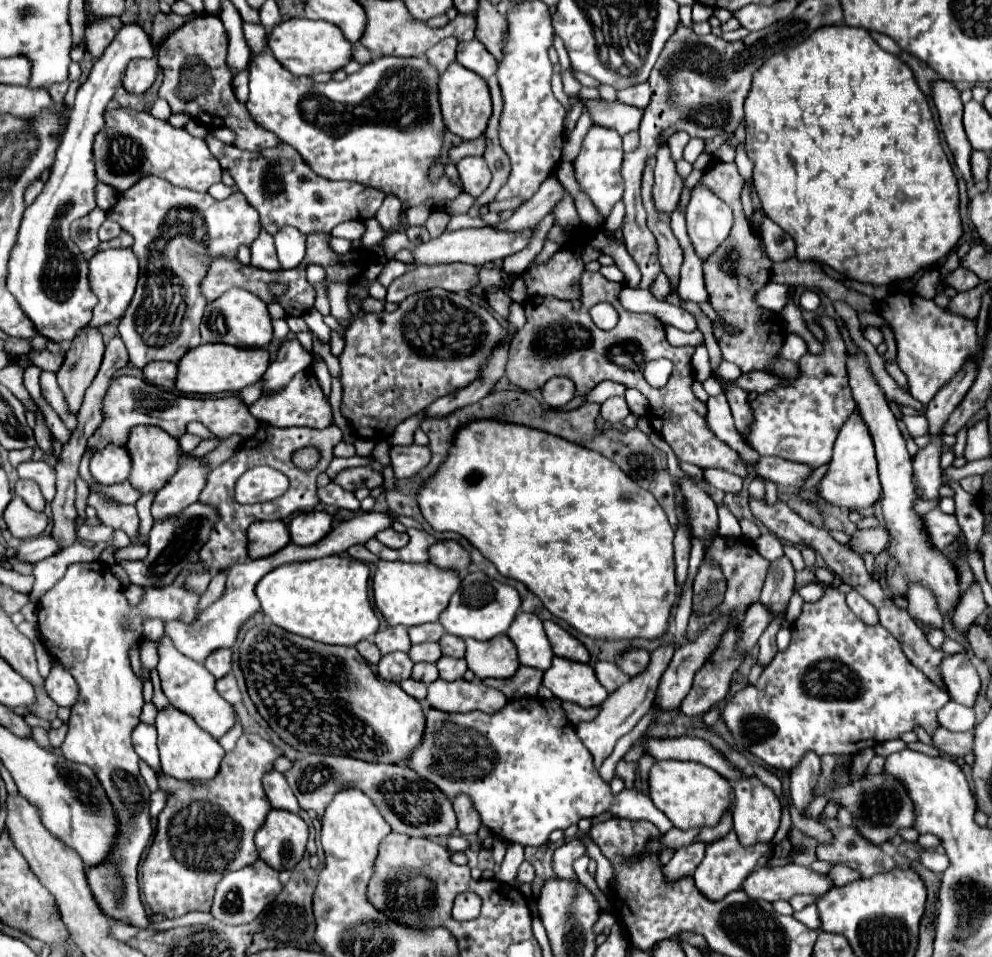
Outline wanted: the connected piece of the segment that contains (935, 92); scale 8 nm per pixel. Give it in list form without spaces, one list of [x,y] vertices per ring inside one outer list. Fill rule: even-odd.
[[[934,80],[932,82],[932,100],[936,104],[938,116],[940,116],[940,124],[942,124],[942,132],[944,138],[954,154],[956,166],[962,172],[968,188],[970,184],[970,154],[972,154],[972,146],[964,134],[964,126],[962,126],[962,100],[960,100],[960,90],[948,82],[948,80]]]

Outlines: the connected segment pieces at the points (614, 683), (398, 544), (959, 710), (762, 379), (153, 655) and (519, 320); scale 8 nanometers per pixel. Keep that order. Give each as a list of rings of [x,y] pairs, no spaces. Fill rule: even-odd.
[[[598,662],[594,666],[594,670],[596,670],[596,676],[598,676],[598,682],[608,690],[608,694],[616,692],[626,680],[630,680],[630,678],[626,678],[626,674],[614,662]]]
[[[392,528],[378,532],[378,534],[376,534],[376,538],[378,538],[382,544],[390,546],[390,548],[402,548],[402,546],[406,546],[406,544],[408,544],[408,540],[410,540],[410,536],[408,536],[406,532],[404,532],[404,534],[400,534],[400,532],[392,530]]]
[[[948,702],[940,712],[938,712],[938,722],[940,726],[954,730],[954,732],[964,732],[964,730],[974,730],[976,726],[976,714],[974,708],[960,706],[958,702]]]
[[[752,370],[752,372],[746,372],[738,378],[738,384],[744,386],[744,390],[756,390],[758,394],[760,392],[766,392],[778,384],[782,384],[782,380],[774,374],[768,374],[768,372],[762,372],[762,370]]]
[[[144,640],[142,646],[140,646],[140,658],[142,658],[142,664],[152,670],[158,666],[158,642],[150,642],[150,640]]]
[[[512,302],[512,306],[510,306],[510,316],[508,316],[508,320],[520,330],[522,326],[524,326],[524,322],[526,322],[526,318],[524,318],[524,310],[522,310],[522,304],[516,304],[516,302]]]

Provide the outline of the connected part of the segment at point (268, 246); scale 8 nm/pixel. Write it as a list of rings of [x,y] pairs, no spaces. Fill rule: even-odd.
[[[262,230],[258,236],[258,242],[250,246],[252,252],[252,266],[260,270],[280,270],[276,250],[274,250],[274,238]]]

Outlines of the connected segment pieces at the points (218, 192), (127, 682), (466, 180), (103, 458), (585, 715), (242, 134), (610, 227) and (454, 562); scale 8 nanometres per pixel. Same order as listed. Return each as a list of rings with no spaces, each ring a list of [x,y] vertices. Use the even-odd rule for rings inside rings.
[[[222,182],[214,184],[214,186],[208,190],[208,194],[210,194],[212,198],[216,198],[216,200],[224,200],[224,198],[228,198],[232,192],[234,192],[234,188],[230,188],[230,186],[222,184]]]
[[[194,560],[194,562],[190,562],[190,566],[186,570],[182,570],[174,578],[172,584],[168,584],[168,586],[144,586],[142,588],[144,594],[142,594],[140,604],[132,606],[124,596],[124,588],[103,563],[99,561],[73,563],[66,570],[64,578],[60,578],[40,598],[40,606],[38,606],[40,640],[44,642],[46,650],[52,652],[52,656],[66,666],[66,670],[74,676],[74,680],[78,684],[78,700],[72,706],[72,714],[70,714],[70,720],[68,720],[70,730],[68,730],[68,736],[66,736],[64,744],[60,746],[60,750],[70,762],[88,764],[96,772],[98,780],[106,788],[106,794],[110,794],[114,808],[118,810],[118,820],[120,820],[120,826],[122,826],[122,834],[118,836],[118,850],[114,850],[114,856],[120,858],[120,862],[118,864],[110,862],[110,866],[90,868],[88,870],[88,884],[90,884],[90,890],[96,894],[96,900],[102,906],[104,914],[108,914],[114,920],[126,920],[126,922],[140,926],[140,928],[144,928],[148,924],[148,916],[146,916],[146,910],[140,902],[136,868],[138,868],[142,850],[150,840],[152,822],[150,822],[150,816],[148,816],[150,790],[146,788],[144,778],[140,776],[140,768],[138,768],[140,758],[138,758],[138,754],[136,754],[136,750],[130,742],[130,734],[132,734],[134,726],[140,722],[140,710],[144,706],[142,682],[140,682],[140,678],[136,678],[136,674],[132,670],[130,650],[142,640],[144,620],[158,618],[158,620],[182,620],[186,624],[194,622],[198,602],[200,602],[200,594],[186,588],[186,578],[188,578],[190,572],[208,572],[208,570],[206,570],[206,566],[202,566],[200,560]]]
[[[466,156],[458,164],[458,174],[462,180],[462,186],[468,194],[478,198],[490,184],[490,170],[482,156]]]
[[[106,446],[106,450],[100,450],[90,460],[90,472],[92,478],[100,484],[124,482],[130,474],[130,458],[126,448]]]
[[[562,702],[562,708],[566,710],[566,716],[572,724],[578,724],[578,722],[584,722],[584,720],[590,720],[594,718],[594,714],[598,714],[598,708],[594,710],[586,710],[586,708],[576,708],[572,702]]]
[[[216,16],[196,18],[174,34],[166,38],[160,48],[160,66],[164,70],[164,82],[160,86],[160,98],[168,100],[172,112],[186,112],[194,120],[204,126],[218,128],[228,126],[236,132],[236,146],[240,150],[264,150],[276,146],[278,138],[270,130],[258,126],[254,118],[248,114],[246,106],[234,98],[232,90],[232,74],[226,66],[226,48],[228,48],[228,34],[224,24]]]
[[[617,202],[610,215],[607,218],[607,222],[604,225],[604,230],[606,234],[610,235],[615,232],[619,227],[621,227],[624,217],[625,217],[625,206],[623,202]]]
[[[440,540],[434,542],[428,550],[430,554],[430,564],[434,564],[436,568],[444,568],[444,566],[454,566],[456,572],[466,572],[470,566],[470,552],[456,540]]]

